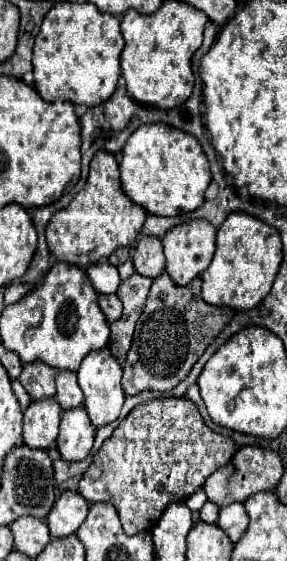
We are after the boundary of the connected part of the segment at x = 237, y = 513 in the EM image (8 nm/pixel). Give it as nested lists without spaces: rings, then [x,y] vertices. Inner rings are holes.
[[[232,503],[232,505],[220,507],[218,525],[226,531],[226,535],[232,539],[232,543],[236,543],[248,527],[248,515],[244,511],[244,505],[242,503]]]

